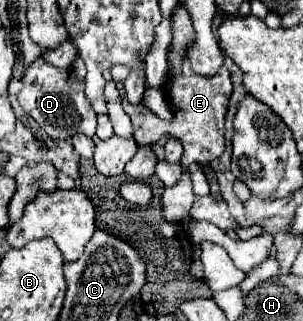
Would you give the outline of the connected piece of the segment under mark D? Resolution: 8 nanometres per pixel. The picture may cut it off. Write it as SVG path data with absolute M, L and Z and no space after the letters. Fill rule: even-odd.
M38 59L26 69L22 81L24 89L18 93L18 103L48 133L48 137L52 137L54 141L68 141L70 137L74 137L74 133L84 133L88 137L94 135L94 109L84 95L84 83L76 81L72 71L56 69L44 63L44 59Z

